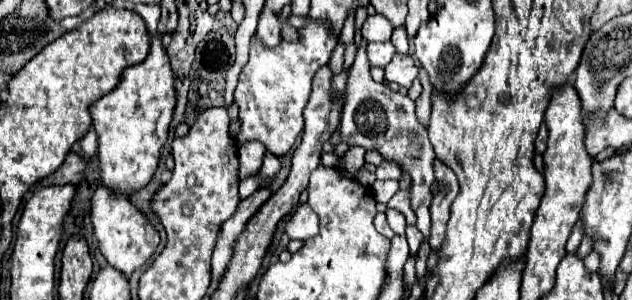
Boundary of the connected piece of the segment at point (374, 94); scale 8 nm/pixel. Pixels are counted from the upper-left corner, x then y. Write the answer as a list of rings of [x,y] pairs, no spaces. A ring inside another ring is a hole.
[[[363,40],[361,48],[357,50],[355,62],[349,70],[349,78],[347,78],[347,86],[345,86],[345,98],[343,98],[343,110],[341,110],[339,138],[347,146],[363,146],[365,150],[379,152],[383,156],[383,160],[397,164],[401,174],[411,178],[411,208],[417,216],[415,226],[423,234],[423,242],[419,246],[417,262],[415,262],[417,282],[421,282],[423,276],[425,276],[427,256],[431,252],[431,248],[429,248],[431,190],[429,188],[434,182],[433,160],[435,160],[435,152],[433,152],[433,146],[427,138],[427,128],[421,126],[417,116],[415,116],[415,102],[407,94],[393,92],[391,88],[387,88],[387,86],[383,86],[383,84],[379,84],[371,78],[365,46],[367,46],[367,42]],[[385,110],[389,110],[389,118],[385,118]]]

